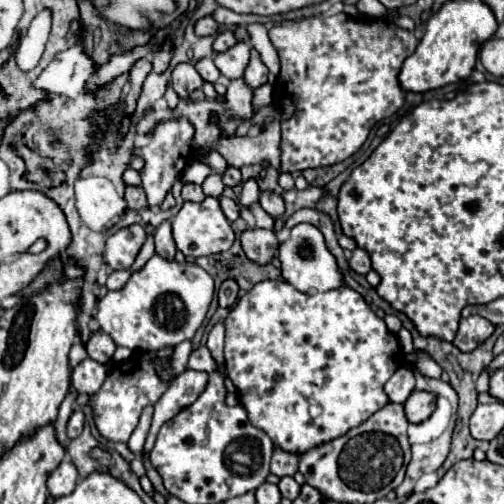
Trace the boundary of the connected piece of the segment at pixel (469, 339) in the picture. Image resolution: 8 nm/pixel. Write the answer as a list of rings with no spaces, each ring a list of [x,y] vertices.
[[[470,315],[468,319],[460,319],[460,327],[458,327],[454,345],[460,351],[472,351],[480,343],[484,343],[492,333],[494,333],[494,325],[488,319],[480,315]]]

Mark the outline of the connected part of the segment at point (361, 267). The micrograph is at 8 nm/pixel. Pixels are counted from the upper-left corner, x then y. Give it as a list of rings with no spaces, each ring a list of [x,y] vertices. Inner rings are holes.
[[[354,249],[352,251],[352,257],[350,257],[350,267],[356,271],[356,273],[362,273],[362,275],[366,275],[370,269],[372,269],[372,261],[370,261],[370,255],[368,255],[368,251],[364,251],[364,249]]]

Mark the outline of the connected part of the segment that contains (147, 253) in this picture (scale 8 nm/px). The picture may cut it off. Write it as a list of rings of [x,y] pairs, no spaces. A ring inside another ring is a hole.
[[[146,229],[146,231],[148,231],[148,235],[146,235],[146,243],[142,245],[142,249],[140,249],[138,257],[136,257],[136,263],[132,265],[132,271],[142,269],[142,265],[154,255],[154,237],[152,237],[152,229]]]

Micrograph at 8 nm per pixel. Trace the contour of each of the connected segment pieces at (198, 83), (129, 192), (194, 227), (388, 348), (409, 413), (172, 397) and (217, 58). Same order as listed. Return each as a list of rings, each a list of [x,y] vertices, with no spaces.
[[[180,63],[172,69],[172,87],[180,97],[188,97],[192,91],[202,87],[202,77],[192,63]]]
[[[126,185],[126,193],[124,193],[124,199],[128,203],[128,209],[144,209],[148,203],[146,203],[146,195],[144,195],[144,189],[142,187],[132,187],[132,185]]]
[[[204,197],[204,201],[200,203],[186,201],[178,211],[178,215],[172,217],[172,231],[174,231],[176,247],[186,257],[204,257],[212,253],[222,253],[222,251],[228,251],[234,243],[234,231],[230,227],[230,221],[222,213],[216,197]]]
[[[260,281],[236,301],[224,319],[224,327],[224,371],[238,389],[238,399],[248,411],[248,421],[262,429],[276,449],[294,455],[302,455],[348,433],[380,411],[390,401],[384,393],[384,383],[404,365],[398,337],[388,331],[384,319],[376,317],[364,297],[350,287],[310,297],[286,281]]]
[[[414,391],[404,403],[404,411],[410,423],[426,421],[436,409],[436,395],[428,391]]]
[[[186,369],[184,373],[180,373],[170,383],[170,387],[164,391],[164,395],[160,397],[160,401],[154,405],[154,421],[152,421],[152,427],[148,431],[148,437],[146,437],[146,443],[144,443],[144,449],[142,449],[142,463],[144,463],[148,479],[154,485],[154,491],[158,491],[162,495],[166,495],[168,491],[164,489],[160,475],[156,473],[156,469],[150,463],[150,451],[154,447],[156,435],[158,435],[160,427],[164,425],[164,421],[172,419],[178,411],[182,411],[184,407],[188,407],[188,403],[192,405],[200,397],[200,393],[204,391],[206,383],[208,383],[208,373]]]
[[[238,41],[234,47],[230,47],[224,53],[214,53],[214,65],[220,69],[222,75],[228,79],[238,79],[244,75],[244,69],[250,61],[250,47],[248,43]]]

